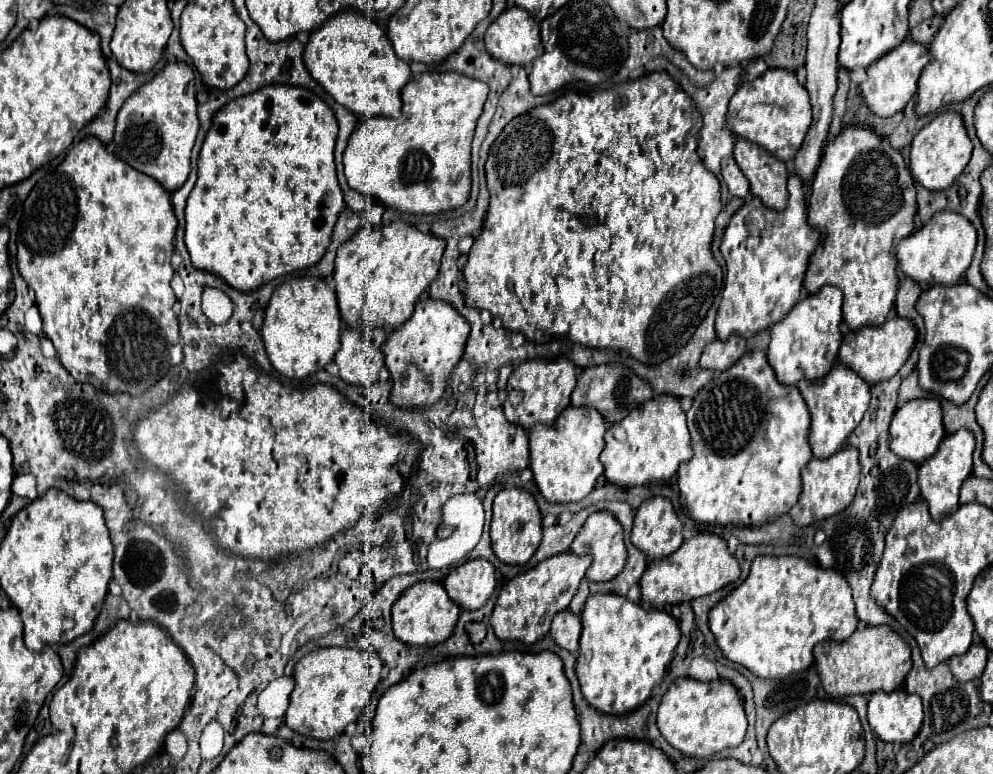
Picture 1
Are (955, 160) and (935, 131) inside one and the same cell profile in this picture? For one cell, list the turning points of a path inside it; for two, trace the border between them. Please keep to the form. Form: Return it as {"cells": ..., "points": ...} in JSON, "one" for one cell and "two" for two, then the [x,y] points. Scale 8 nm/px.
{"cells":"one","points":[[954,160]]}

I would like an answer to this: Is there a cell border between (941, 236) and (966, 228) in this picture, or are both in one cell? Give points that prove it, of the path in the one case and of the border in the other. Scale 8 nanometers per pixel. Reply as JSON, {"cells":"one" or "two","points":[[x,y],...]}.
{"cells":"one","points":[[954,229]]}

